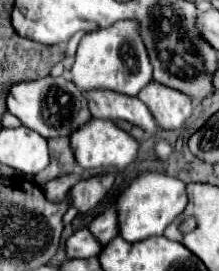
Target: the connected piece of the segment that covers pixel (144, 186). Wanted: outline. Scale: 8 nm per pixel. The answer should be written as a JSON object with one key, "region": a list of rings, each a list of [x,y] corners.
{"region":[[[145,172],[135,178],[129,188],[117,198],[119,212],[119,232],[127,242],[139,242],[151,236],[161,236],[165,228],[185,210],[187,206],[187,190],[185,184],[173,176],[165,176],[159,172]]]}

